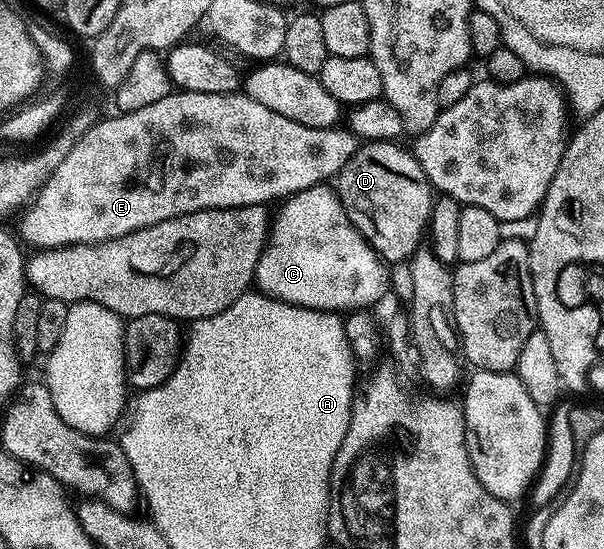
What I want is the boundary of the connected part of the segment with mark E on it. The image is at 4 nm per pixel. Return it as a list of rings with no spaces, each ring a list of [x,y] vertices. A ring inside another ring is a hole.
[[[173,91],[166,99],[158,99],[158,103],[150,103],[133,113],[117,112],[116,117],[108,117],[105,121],[97,120],[88,132],[81,135],[78,143],[58,163],[54,175],[46,179],[46,183],[38,190],[30,204],[19,214],[20,233],[18,237],[25,246],[33,245],[36,251],[65,249],[68,245],[101,245],[104,241],[113,241],[122,235],[130,235],[139,229],[154,227],[154,223],[162,223],[166,219],[181,217],[203,209],[241,209],[247,205],[268,205],[281,199],[288,199],[295,193],[306,191],[315,185],[331,182],[346,167],[346,163],[360,150],[361,140],[348,127],[319,129],[318,127],[302,127],[302,123],[294,123],[294,119],[286,119],[286,115],[278,115],[278,111],[270,111],[270,107],[262,107],[262,103],[254,103],[244,92],[235,93],[186,93]]]

